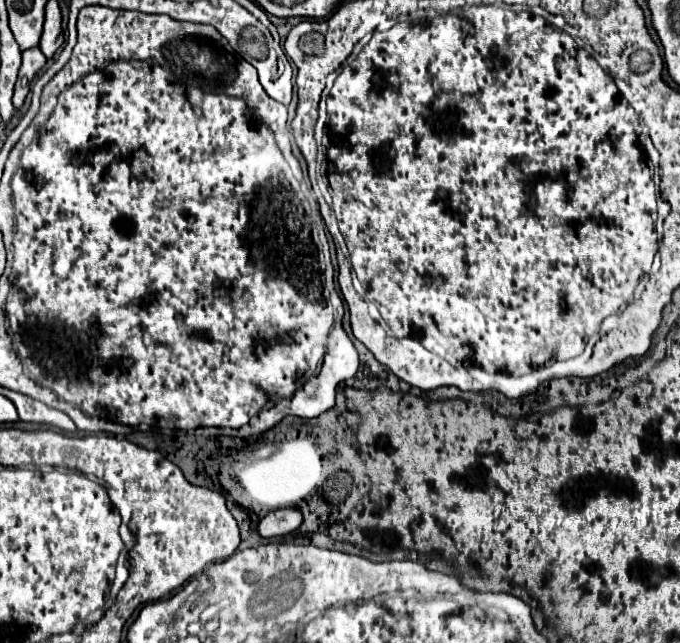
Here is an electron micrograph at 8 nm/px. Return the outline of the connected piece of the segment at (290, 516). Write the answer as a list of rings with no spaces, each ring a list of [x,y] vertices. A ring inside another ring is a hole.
[[[286,507],[270,511],[258,525],[258,533],[262,537],[282,537],[298,529],[302,523],[302,513],[298,509]]]

